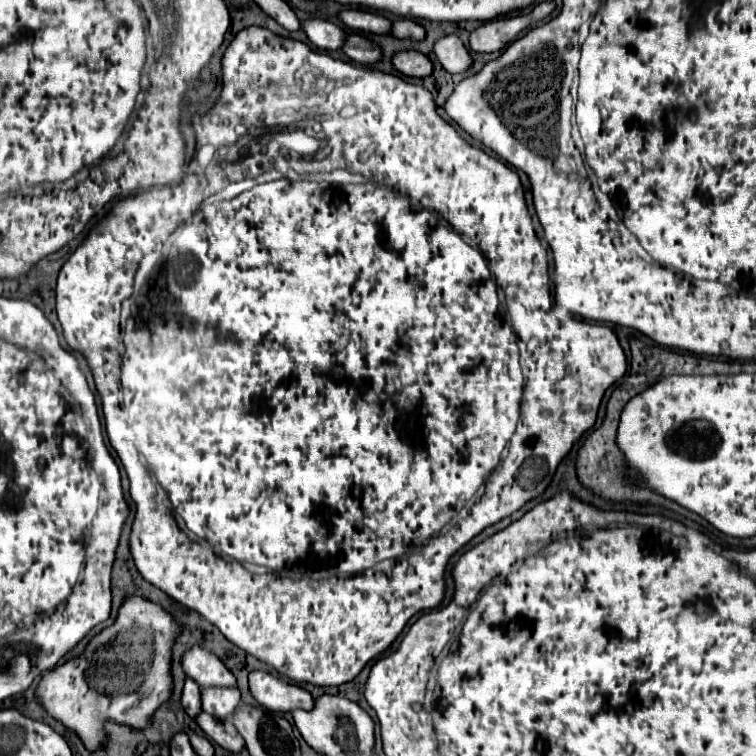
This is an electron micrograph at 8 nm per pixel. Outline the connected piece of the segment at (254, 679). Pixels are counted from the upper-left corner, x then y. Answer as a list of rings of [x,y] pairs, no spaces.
[[[264,670],[250,672],[250,692],[260,706],[272,712],[292,712],[296,708],[312,710],[314,706],[314,698],[310,696],[310,692]]]

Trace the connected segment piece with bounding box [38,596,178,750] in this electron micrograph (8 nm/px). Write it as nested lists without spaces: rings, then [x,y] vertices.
[[[140,596],[128,598],[116,622],[102,630],[82,656],[44,674],[38,686],[38,700],[52,718],[72,728],[90,750],[96,750],[106,740],[102,730],[106,720],[144,728],[154,710],[170,698],[168,652],[176,628],[174,618],[160,606]]]

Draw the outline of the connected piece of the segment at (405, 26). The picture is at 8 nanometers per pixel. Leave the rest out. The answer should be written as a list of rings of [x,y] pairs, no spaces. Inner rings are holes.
[[[402,18],[402,20],[396,20],[396,22],[392,24],[390,34],[396,36],[396,38],[406,38],[406,40],[422,40],[422,38],[426,36],[424,28],[422,28],[418,22],[414,22],[414,20],[404,20],[404,18]]]

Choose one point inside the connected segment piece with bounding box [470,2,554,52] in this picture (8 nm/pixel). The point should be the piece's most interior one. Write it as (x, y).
(494, 35)

